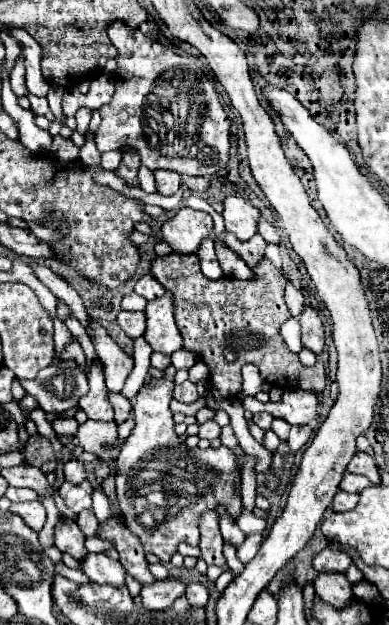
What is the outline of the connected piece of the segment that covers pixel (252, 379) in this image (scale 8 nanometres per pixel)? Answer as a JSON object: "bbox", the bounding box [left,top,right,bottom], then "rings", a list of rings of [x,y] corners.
{"bbox":[238,364,270,398],"rings":[[[246,364],[246,366],[242,368],[242,378],[244,378],[244,384],[242,384],[242,392],[238,394],[238,398],[256,396],[258,392],[268,392],[268,390],[270,390],[270,384],[260,380],[258,368],[254,368],[254,366],[250,366],[250,364]]]}

